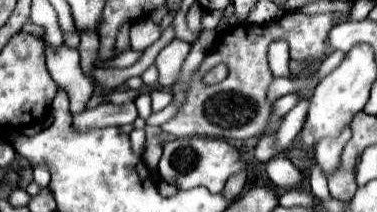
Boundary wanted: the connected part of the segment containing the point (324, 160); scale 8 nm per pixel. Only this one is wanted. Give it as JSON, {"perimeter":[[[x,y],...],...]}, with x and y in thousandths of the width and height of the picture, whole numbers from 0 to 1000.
{"perimeter":[[[910,613],[894,651],[862,651],[862,670],[851,670],[851,689],[841,689],[836,708],[836,764],[851,783],[857,821],[873,840],[905,764],[905,726],[915,679],[931,651],[931,613]]]}

